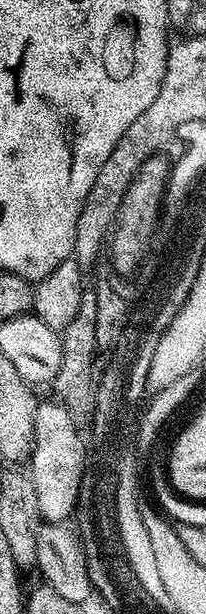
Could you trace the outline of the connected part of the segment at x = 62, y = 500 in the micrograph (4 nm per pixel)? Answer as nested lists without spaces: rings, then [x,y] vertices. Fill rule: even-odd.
[[[41,401],[36,408],[32,424],[32,448],[30,451],[30,473],[34,492],[38,492],[38,508],[41,519],[47,523],[63,523],[73,517],[83,482],[86,442],[76,431],[77,423],[59,401]]]

